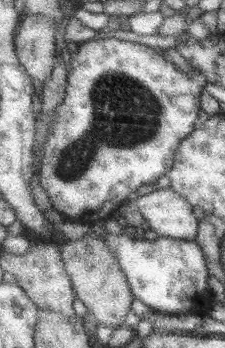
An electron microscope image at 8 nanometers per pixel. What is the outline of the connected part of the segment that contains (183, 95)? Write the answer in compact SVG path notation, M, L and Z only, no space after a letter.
M97 37L75 47L71 59L72 70L70 71L70 85L65 103L58 109L58 116L54 119L54 126L49 134L47 146L45 147L45 157L42 161L42 171L40 181L42 187L48 192L53 203L53 208L66 218L71 218L75 222L94 225L100 220L107 220L112 214L115 214L120 207L124 207L129 197L133 195L143 185L156 183L163 175L169 175L174 168L177 153L181 149L181 143L186 141L200 124L202 95L206 91L209 80L207 76L199 69L193 69L193 75L185 75L175 66L172 60L165 59L161 50L153 49L149 45L125 41L125 39L105 39Z

